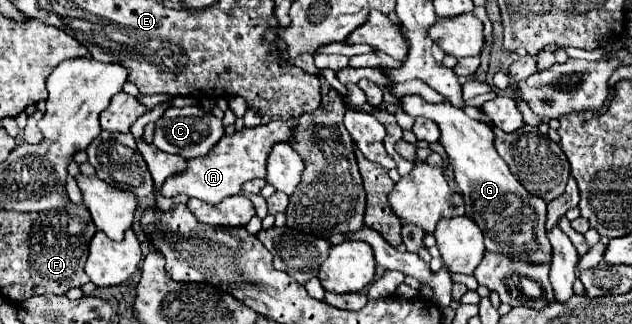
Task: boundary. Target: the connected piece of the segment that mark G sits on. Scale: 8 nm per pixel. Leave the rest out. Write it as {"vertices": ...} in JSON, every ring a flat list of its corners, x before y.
{"vertices":[[410,95,410,97,402,97,402,109,412,115,412,117,426,117,438,123,440,127,440,143,444,147,444,151,450,157,452,169,454,169,454,179,462,191,464,203,466,203,466,215,472,217,478,227,484,233,484,241,486,241,486,249,494,251,494,249,502,249,506,255,510,255,510,259,526,259,528,263,546,263,550,265,550,241,546,237,546,201,538,199,536,195,530,195,520,183,518,179,514,179,514,175,510,173,508,165,500,159,496,147,494,147,494,133,490,127,486,127,480,121,470,119,462,109,454,107,452,103,426,103,422,97,418,95]]}

